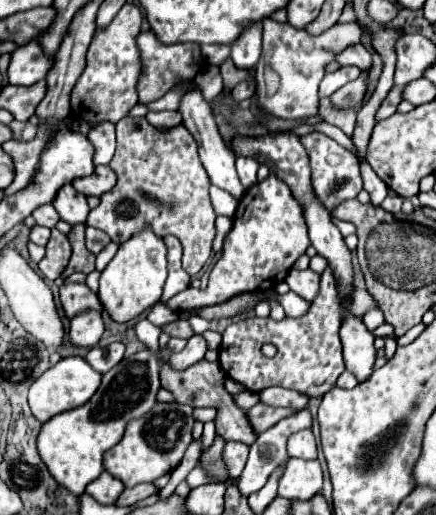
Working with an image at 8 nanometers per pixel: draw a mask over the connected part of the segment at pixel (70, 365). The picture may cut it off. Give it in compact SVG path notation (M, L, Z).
M82 357L60 359L54 367L50 367L48 371L44 371L34 381L34 385L30 387L28 405L32 409L32 415L40 423L46 423L48 419L52 419L54 415L58 415L62 411L68 411L68 409L84 405L96 393L96 389L100 387L100 379L102 379L102 375L98 375Z

